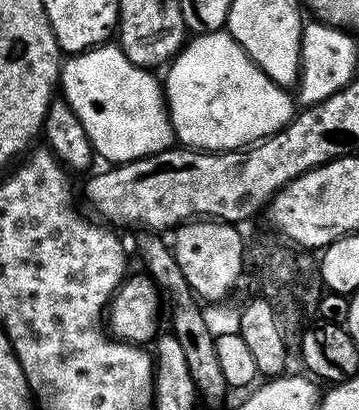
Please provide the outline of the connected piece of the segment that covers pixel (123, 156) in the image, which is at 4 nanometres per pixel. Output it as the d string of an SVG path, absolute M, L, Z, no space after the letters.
M116 44L94 46L71 55L63 63L58 79L62 97L76 113L89 136L113 134L120 150L108 150L105 163L119 164L147 158L163 150L173 149L174 131L166 105L166 95L155 73L135 66Z

